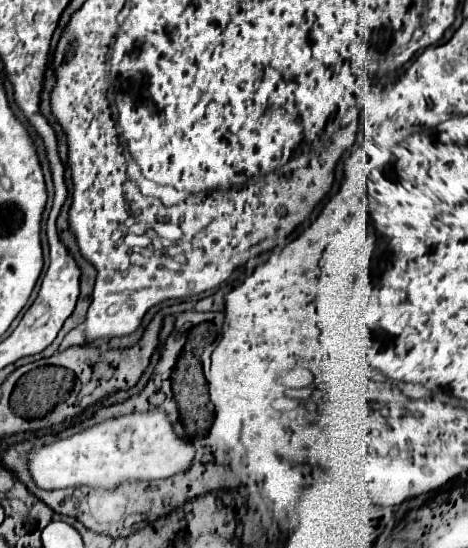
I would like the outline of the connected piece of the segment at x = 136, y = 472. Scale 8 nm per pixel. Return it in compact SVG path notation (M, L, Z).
M157 408L105 420L65 440L27 452L31 478L41 490L59 490L81 484L113 490L125 480L171 478L179 472L187 472L193 458L195 446L175 436L167 414Z

